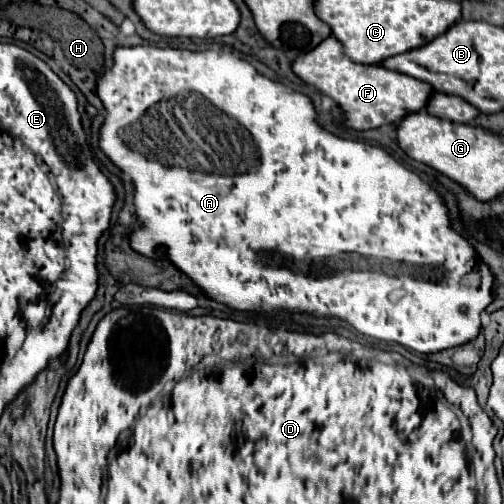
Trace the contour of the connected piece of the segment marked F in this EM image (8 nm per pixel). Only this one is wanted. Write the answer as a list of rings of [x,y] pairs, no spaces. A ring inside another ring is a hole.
[[[329,36],[315,50],[301,54],[293,62],[293,70],[307,84],[331,96],[347,114],[347,126],[353,130],[373,130],[385,124],[397,124],[411,112],[425,108],[425,100],[433,96],[433,88],[427,82],[409,78],[395,70],[387,70],[377,64],[357,64],[343,52],[343,44]]]

